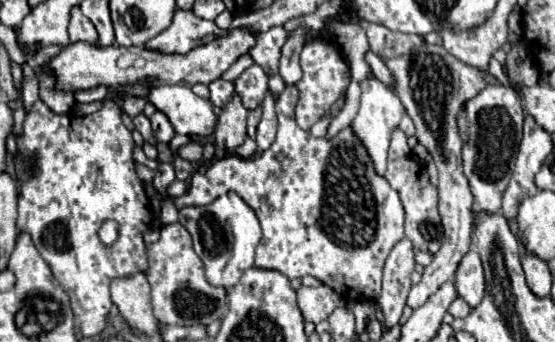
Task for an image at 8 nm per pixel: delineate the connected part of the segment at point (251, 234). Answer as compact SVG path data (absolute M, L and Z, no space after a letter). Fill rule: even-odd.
M227 192L207 206L181 208L179 222L193 238L193 248L205 264L205 276L209 284L229 290L239 282L241 274L253 266L255 248L261 240L261 228L253 208L237 192Z

